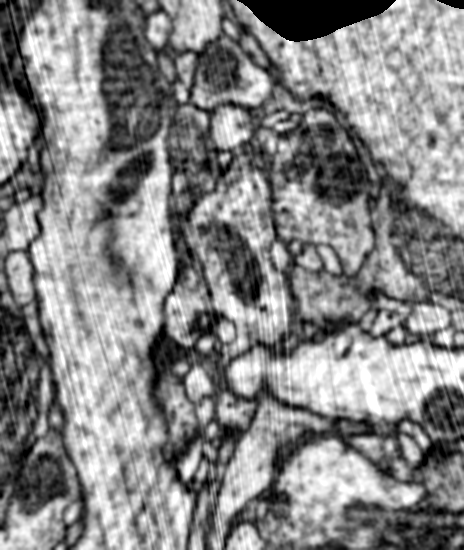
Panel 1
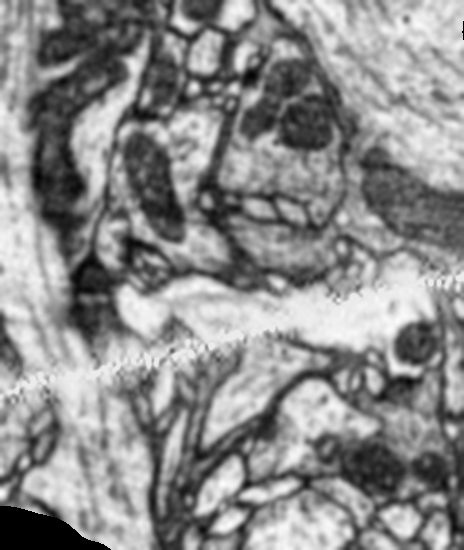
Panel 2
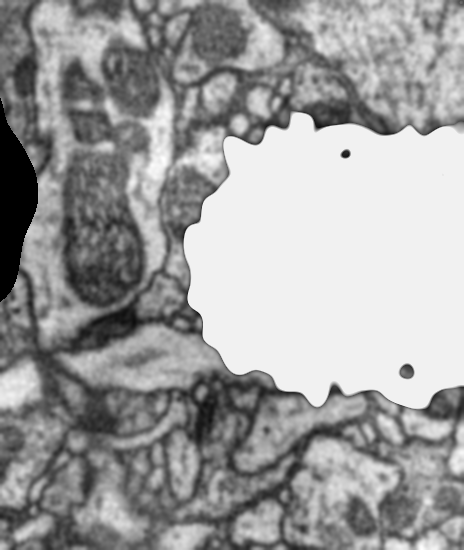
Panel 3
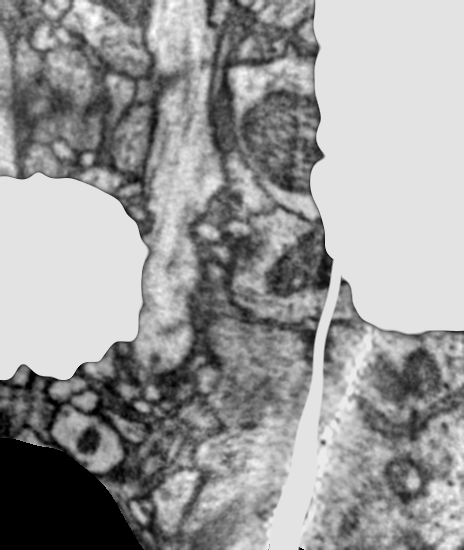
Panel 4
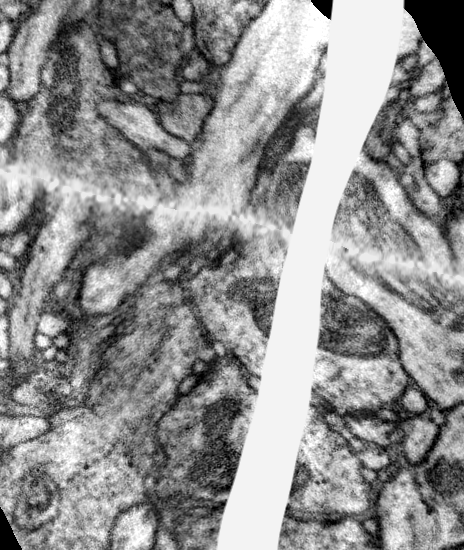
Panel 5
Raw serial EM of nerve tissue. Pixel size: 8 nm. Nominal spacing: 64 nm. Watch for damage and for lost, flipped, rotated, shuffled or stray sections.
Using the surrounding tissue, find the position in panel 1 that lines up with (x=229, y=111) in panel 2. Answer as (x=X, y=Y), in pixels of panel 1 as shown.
(x=268, y=166)

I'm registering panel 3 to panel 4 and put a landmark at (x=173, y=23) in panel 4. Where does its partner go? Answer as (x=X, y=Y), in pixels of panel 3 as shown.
(x=7, y=398)

